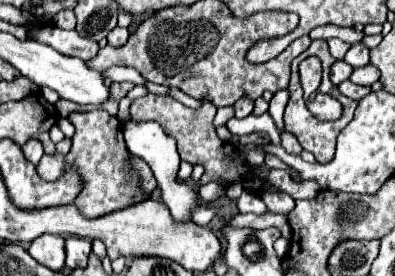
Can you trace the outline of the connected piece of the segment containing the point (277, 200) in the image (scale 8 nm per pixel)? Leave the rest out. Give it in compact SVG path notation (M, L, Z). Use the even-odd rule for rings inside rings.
M265 193L261 195L261 199L267 203L269 211L281 213L281 215L289 215L295 207L295 199L289 197L287 193Z

